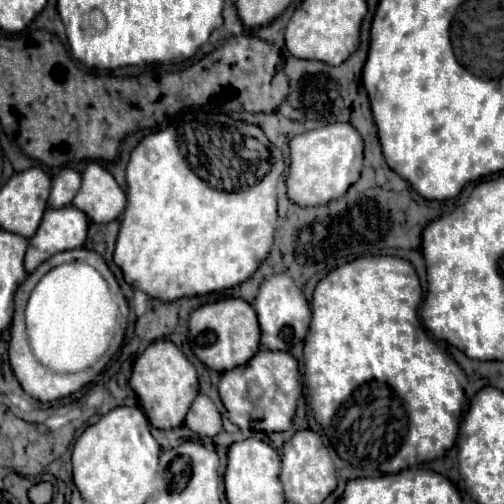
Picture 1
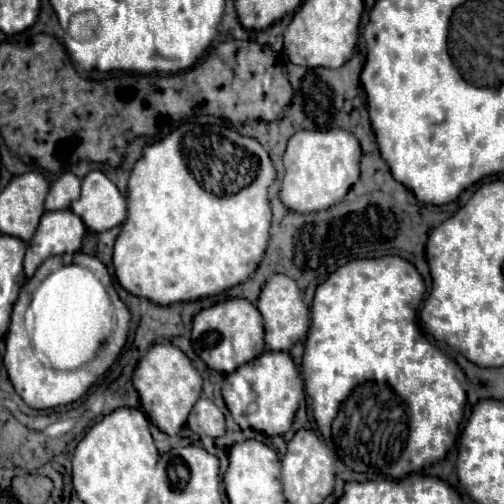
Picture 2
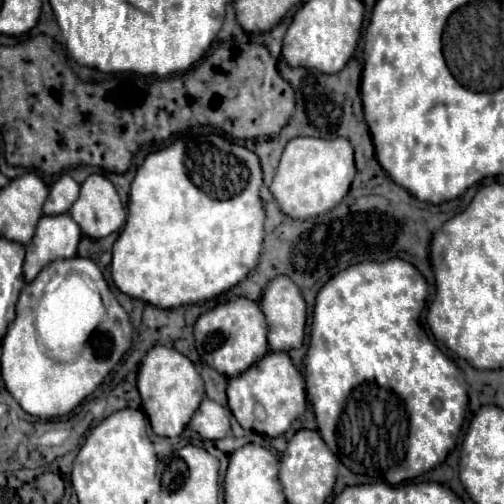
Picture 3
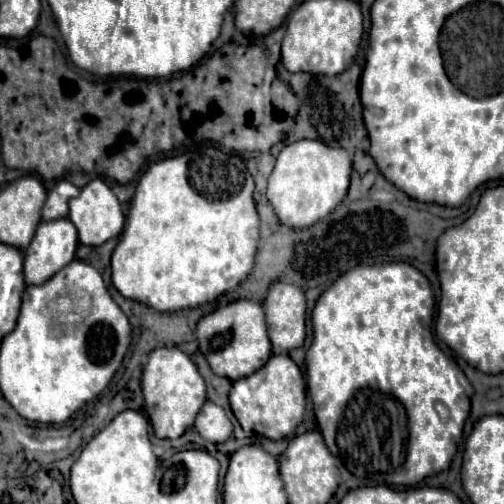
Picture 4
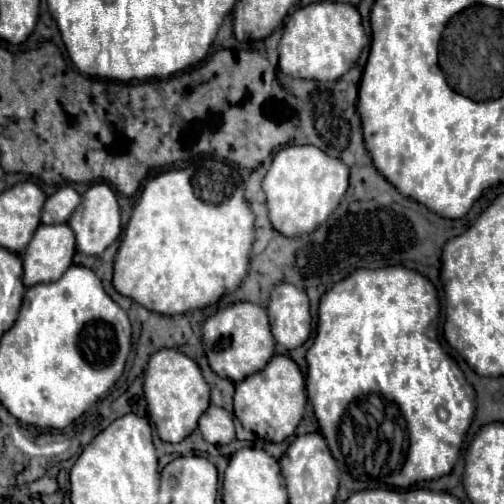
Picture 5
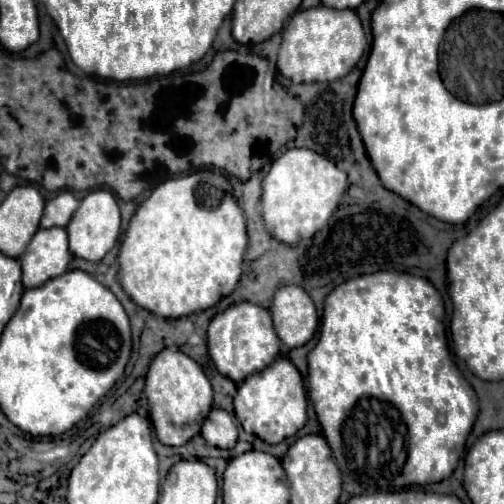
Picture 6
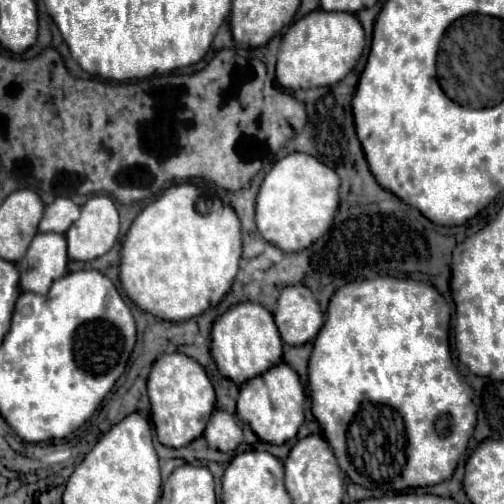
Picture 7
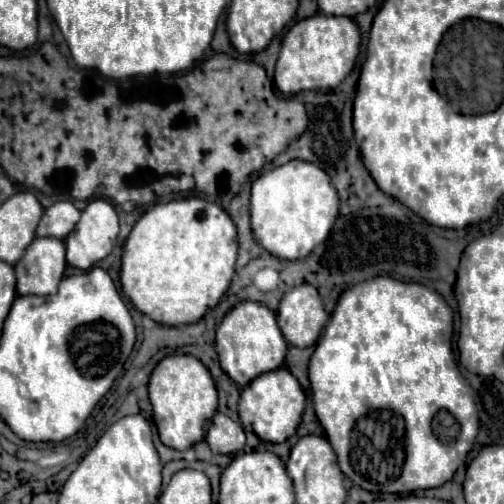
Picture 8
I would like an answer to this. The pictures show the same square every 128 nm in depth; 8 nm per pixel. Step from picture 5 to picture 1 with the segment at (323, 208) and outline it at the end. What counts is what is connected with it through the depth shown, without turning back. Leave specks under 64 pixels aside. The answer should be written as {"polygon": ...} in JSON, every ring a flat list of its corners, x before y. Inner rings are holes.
{"polygon":[[334,122,294,136,290,142,290,170,286,178,288,198,298,206,318,206,346,194,360,178,364,164,364,144,356,128,348,122]]}

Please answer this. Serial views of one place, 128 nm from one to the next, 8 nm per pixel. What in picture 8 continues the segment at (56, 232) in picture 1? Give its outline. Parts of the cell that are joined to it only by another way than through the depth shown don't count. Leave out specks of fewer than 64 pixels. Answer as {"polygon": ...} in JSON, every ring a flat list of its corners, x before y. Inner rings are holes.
{"polygon":[[36,238,22,260,14,266,18,278,18,294,48,296,56,292,58,282,64,276,66,256,64,242,60,238]]}

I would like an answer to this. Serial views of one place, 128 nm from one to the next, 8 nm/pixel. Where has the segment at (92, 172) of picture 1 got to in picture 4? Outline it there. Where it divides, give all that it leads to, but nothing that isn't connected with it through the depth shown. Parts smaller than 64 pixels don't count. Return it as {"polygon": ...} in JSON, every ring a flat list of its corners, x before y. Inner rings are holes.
{"polygon":[[102,180,88,182,80,196,72,200,68,218,78,230,82,244,100,246,118,236,124,228,124,214,114,192]]}

